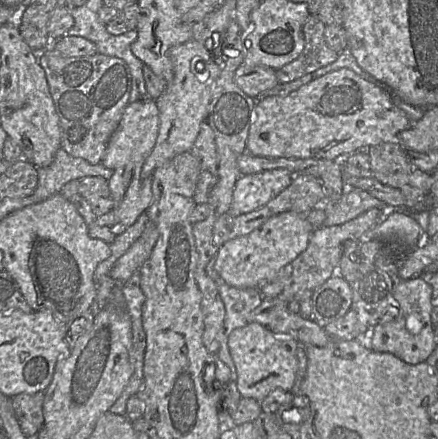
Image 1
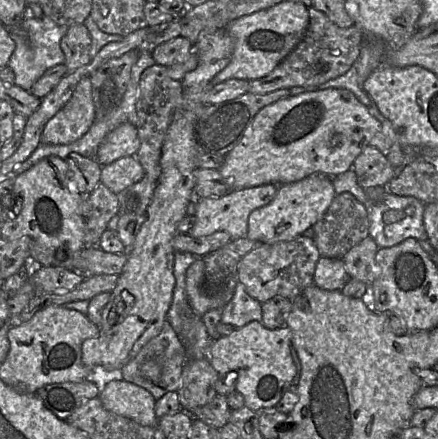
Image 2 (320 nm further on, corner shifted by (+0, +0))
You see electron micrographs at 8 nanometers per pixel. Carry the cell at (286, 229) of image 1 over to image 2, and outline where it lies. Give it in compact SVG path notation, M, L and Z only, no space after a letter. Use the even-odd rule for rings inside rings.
M312 174L293 183L279 185L274 199L249 215L246 237L258 244L291 241L323 217L335 196L332 176L325 174Z

